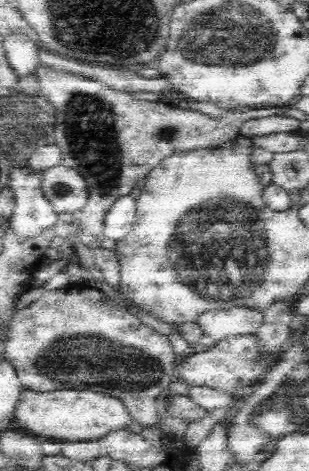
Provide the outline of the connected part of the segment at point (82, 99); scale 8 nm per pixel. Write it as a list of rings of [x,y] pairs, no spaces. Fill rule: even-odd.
[[[38,64],[35,72],[40,85],[42,86],[42,97],[46,98],[55,109],[55,124],[53,136],[55,145],[60,147],[63,154],[61,163],[75,168],[88,185],[88,202],[76,212],[78,218],[77,226],[86,234],[92,235],[91,248],[100,247],[100,238],[103,234],[104,219],[107,218],[108,211],[112,204],[121,197],[130,195],[133,189],[138,186],[142,178],[146,178],[152,168],[156,168],[162,160],[180,151],[193,151],[196,149],[206,149],[216,147],[222,143],[233,140],[238,134],[240,127],[248,120],[265,118],[267,113],[272,115],[282,114],[287,107],[273,107],[267,112],[260,109],[245,109],[244,111],[229,113],[223,118],[210,118],[210,116],[200,114],[191,109],[184,110],[173,106],[167,101],[138,100],[132,94],[112,89],[110,85],[103,81],[92,80],[80,74],[70,72],[58,72],[44,64]]]

